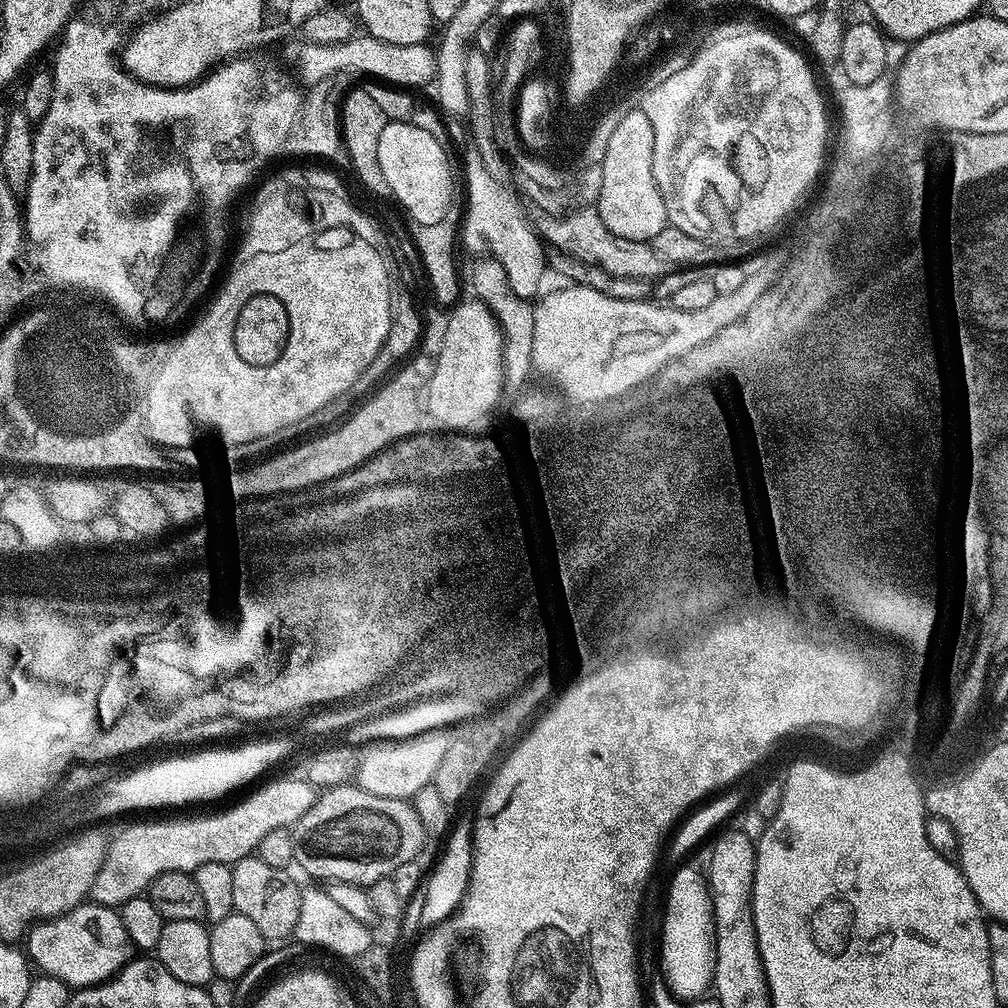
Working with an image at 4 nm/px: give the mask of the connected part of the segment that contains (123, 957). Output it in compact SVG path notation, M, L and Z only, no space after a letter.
M85 902L63 915L41 919L26 932L26 955L45 976L58 978L69 989L93 988L111 979L128 963L134 949L115 907Z

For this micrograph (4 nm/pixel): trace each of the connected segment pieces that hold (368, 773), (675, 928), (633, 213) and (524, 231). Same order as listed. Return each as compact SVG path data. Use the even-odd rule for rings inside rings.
M437 730L435 732L423 732L405 740L382 740L367 745L360 752L360 762L354 777L355 783L362 790L366 790L370 794L378 794L382 798L398 798L399 800L413 798L423 787L433 783L436 771L442 765L443 756L447 752L449 739L450 736L447 731Z
M690 866L674 873L668 884L668 897L664 900L664 929L660 932L660 972L669 991L683 1002L702 996L707 990L709 993L715 981L716 924L713 922L712 895L708 889L707 877Z
M639 106L625 114L615 127L599 168L602 186L594 207L605 226L622 238L655 241L669 227L669 222L666 202L662 202L658 182L654 182L654 126L650 126L650 118Z
M470 148L464 158L466 202L460 227L461 247L476 256L490 255L499 261L507 275L512 292L530 300L536 296L538 281L546 267L546 250L540 236L527 220L519 197L512 196L492 176L480 152Z

